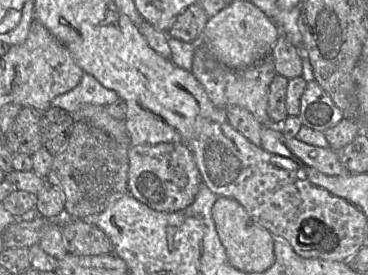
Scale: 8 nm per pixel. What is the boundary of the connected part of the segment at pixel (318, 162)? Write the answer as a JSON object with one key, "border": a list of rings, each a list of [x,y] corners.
{"border":[[[292,139],[284,140],[286,147],[301,160],[303,164],[329,176],[347,176],[351,174],[339,161],[336,151],[306,144]]]}

